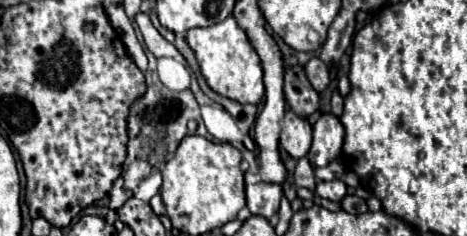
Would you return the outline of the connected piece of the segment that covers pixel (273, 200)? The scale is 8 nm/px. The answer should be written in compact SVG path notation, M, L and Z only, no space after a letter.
M260 181L256 185L246 185L246 205L252 211L252 215L262 215L270 219L274 213L278 213L282 197L282 187L276 183Z

